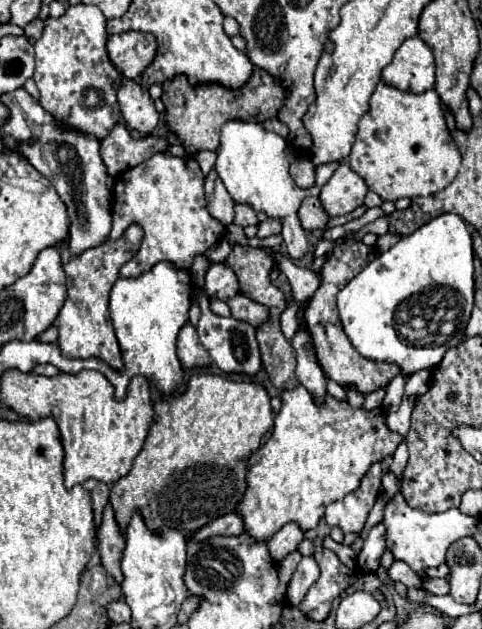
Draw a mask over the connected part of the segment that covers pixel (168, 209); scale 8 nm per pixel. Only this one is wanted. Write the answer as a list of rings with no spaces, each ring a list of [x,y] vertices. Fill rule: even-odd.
[[[153,154],[149,160],[137,164],[131,170],[125,170],[115,178],[115,186],[112,192],[112,229],[109,239],[117,240],[123,236],[125,228],[131,224],[139,224],[145,232],[141,248],[135,258],[131,258],[127,264],[121,268],[121,278],[135,278],[153,268],[157,262],[171,262],[177,270],[189,270],[193,264],[193,258],[197,254],[205,254],[213,244],[221,240],[225,234],[225,226],[207,212],[207,204],[203,198],[203,172],[199,170],[197,160],[185,160],[185,158],[175,158],[167,154]]]

